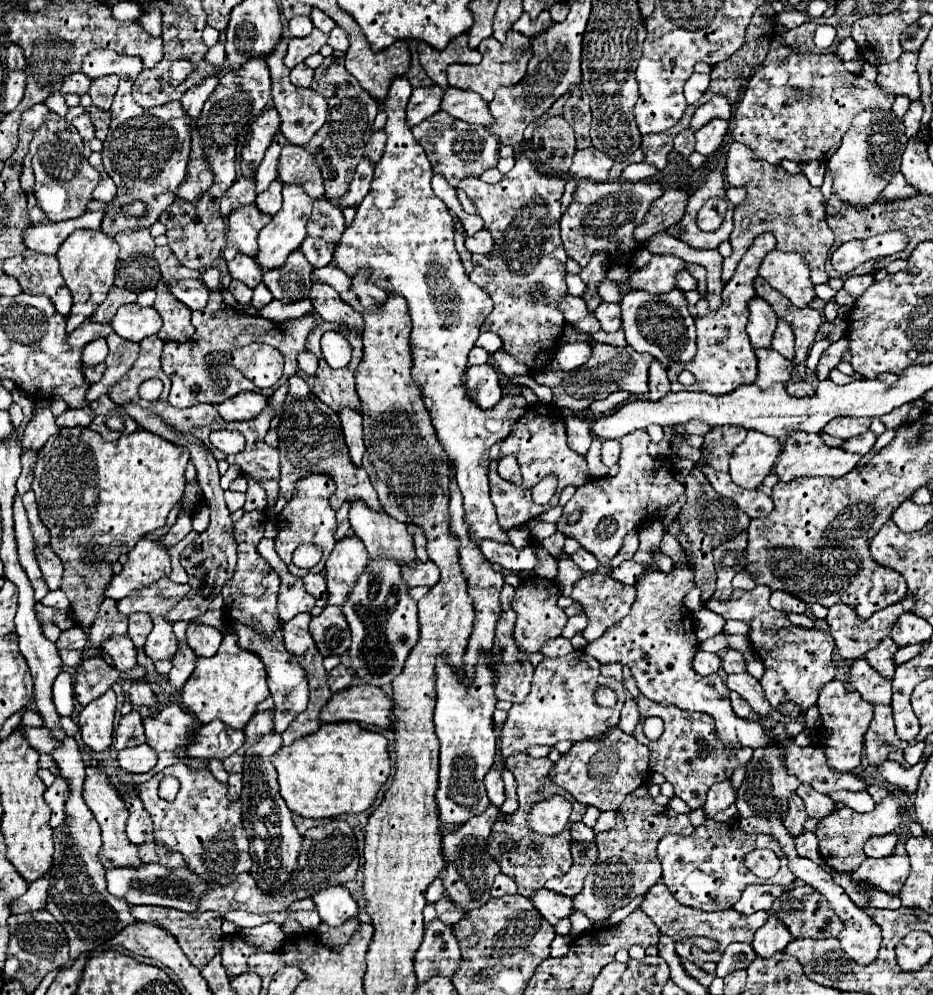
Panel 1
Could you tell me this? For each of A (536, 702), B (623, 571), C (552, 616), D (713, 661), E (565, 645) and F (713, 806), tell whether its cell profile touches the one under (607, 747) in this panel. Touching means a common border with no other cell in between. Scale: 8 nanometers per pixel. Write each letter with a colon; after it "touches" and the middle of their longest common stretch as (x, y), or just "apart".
A: touches (596, 739)
B: apart
C: apart
D: apart
E: apart
F: apart

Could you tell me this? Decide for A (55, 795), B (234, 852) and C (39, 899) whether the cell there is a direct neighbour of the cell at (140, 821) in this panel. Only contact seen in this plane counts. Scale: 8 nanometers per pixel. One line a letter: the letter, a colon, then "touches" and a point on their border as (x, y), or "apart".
A: apart
B: touches (149, 815)
C: apart

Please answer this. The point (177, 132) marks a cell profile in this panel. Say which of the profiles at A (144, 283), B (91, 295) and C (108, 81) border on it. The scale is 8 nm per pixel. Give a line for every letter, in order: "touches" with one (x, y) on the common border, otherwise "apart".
A: touches (130, 229)
B: touches (107, 234)
C: touches (117, 88)

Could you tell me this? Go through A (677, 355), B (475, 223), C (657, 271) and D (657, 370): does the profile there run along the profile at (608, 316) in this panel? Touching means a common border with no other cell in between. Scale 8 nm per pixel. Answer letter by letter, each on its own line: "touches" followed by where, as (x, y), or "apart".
A: touches (620, 315)
B: apart
C: apart
D: apart

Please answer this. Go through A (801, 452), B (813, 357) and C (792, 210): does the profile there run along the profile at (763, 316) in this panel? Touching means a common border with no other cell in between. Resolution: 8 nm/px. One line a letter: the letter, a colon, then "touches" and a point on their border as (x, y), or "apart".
A: apart
B: apart
C: apart

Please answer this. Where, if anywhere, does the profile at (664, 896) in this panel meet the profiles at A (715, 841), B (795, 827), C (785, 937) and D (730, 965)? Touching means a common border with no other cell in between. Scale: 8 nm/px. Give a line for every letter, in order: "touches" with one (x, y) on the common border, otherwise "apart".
A: touches (688, 905)
B: apart
C: touches (759, 928)
D: touches (733, 942)

